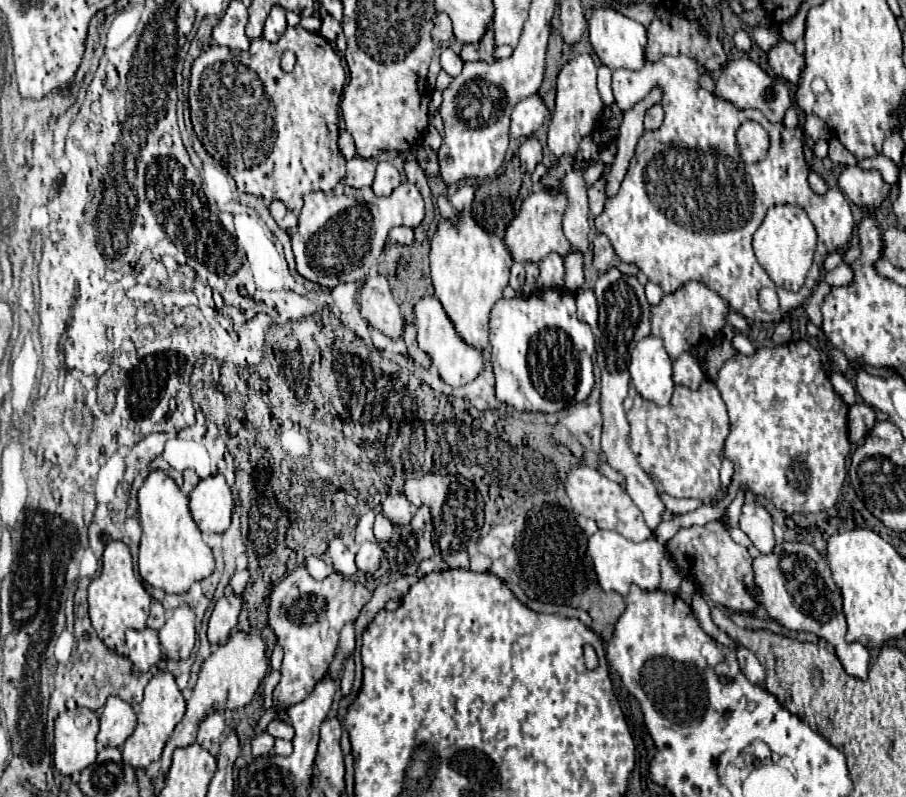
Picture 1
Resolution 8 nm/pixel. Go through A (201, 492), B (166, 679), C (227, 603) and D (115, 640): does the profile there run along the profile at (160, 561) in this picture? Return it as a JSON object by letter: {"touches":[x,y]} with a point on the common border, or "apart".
{"A":{"touches":[192,516]},"B":"apart","C":"apart","D":{"touches":[140,578]}}

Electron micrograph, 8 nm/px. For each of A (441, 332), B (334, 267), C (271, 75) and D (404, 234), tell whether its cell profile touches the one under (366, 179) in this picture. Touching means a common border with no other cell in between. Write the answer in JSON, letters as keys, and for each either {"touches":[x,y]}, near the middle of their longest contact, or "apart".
{"A":"apart","B":{"touches":[355,187]},"C":{"touches":[345,168]},"D":"apart"}

